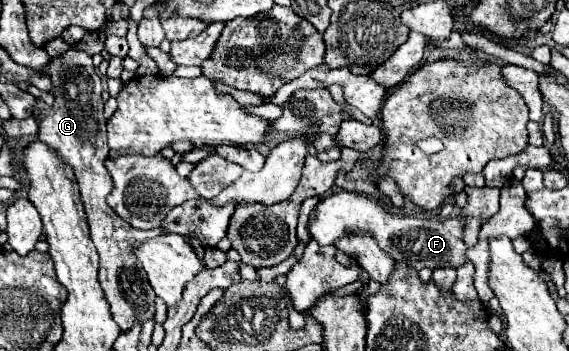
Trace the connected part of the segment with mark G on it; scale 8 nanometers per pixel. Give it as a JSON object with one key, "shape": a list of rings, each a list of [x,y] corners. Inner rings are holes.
{"shape":[[[68,50],[40,70],[40,74],[52,80],[50,94],[54,96],[54,104],[48,106],[44,100],[36,98],[34,118],[38,122],[38,138],[48,146],[60,150],[64,162],[70,162],[76,182],[80,186],[84,210],[88,216],[90,236],[100,256],[100,286],[110,304],[112,316],[122,332],[130,330],[134,320],[148,320],[154,316],[154,290],[146,278],[144,268],[136,258],[136,246],[148,242],[154,236],[160,236],[160,228],[156,230],[138,230],[124,222],[114,210],[108,206],[106,196],[112,192],[112,176],[106,170],[104,162],[108,158],[108,142],[106,142],[106,120],[104,120],[104,102],[102,102],[102,78],[92,64],[92,56],[80,50]]]}

